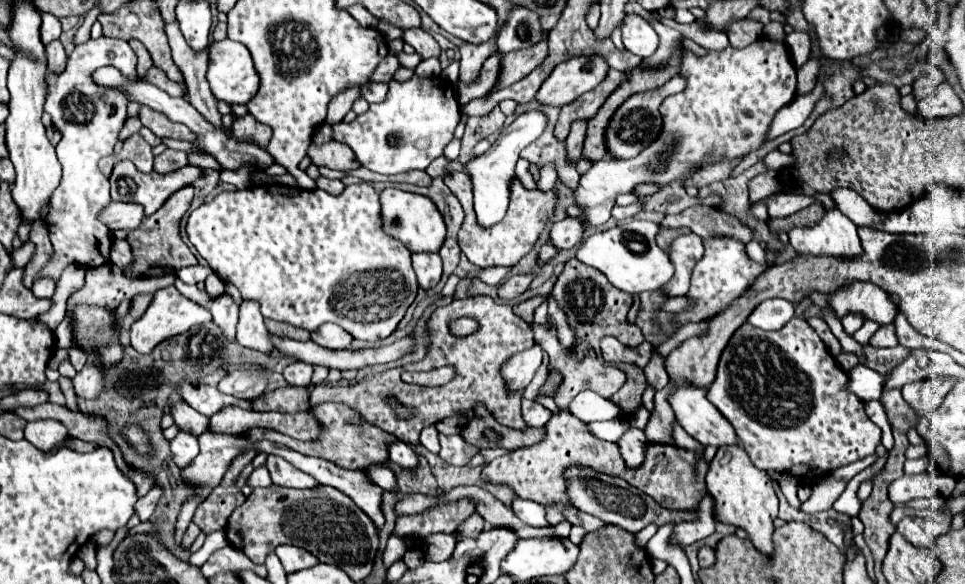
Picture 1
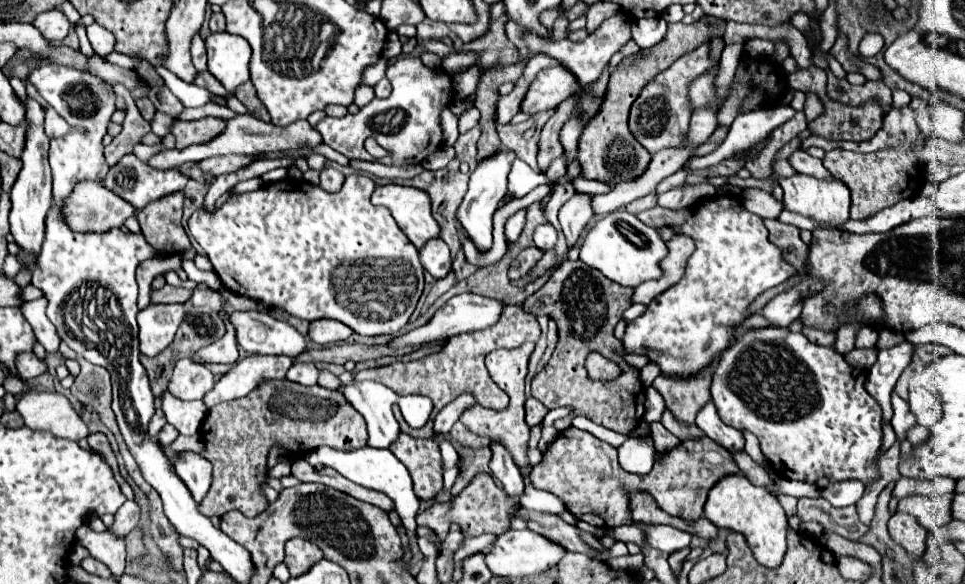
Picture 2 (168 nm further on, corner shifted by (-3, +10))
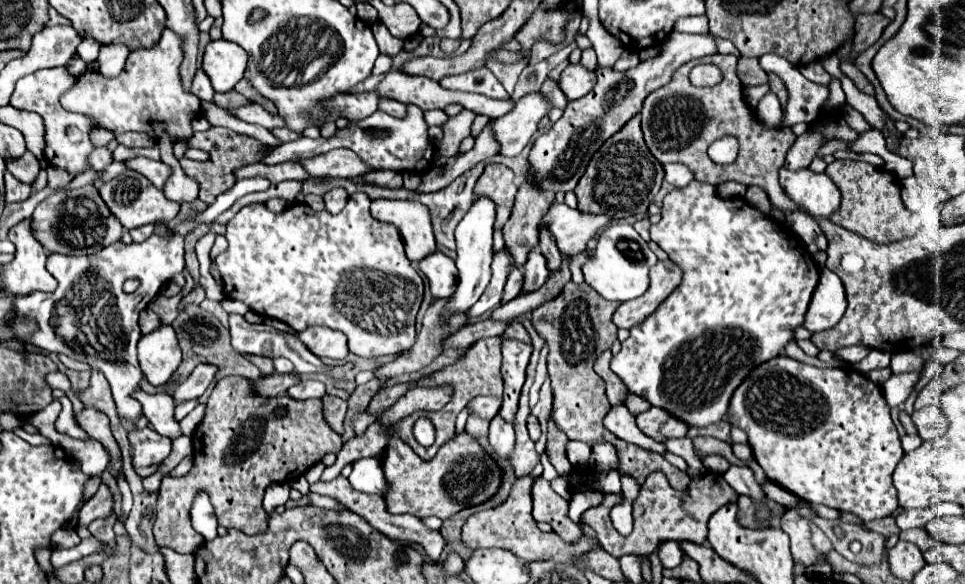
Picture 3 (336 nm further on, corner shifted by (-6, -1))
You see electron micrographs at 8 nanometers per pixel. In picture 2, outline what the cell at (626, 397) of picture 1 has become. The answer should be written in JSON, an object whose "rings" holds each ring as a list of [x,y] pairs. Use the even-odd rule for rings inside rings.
{"rings":[[[567,260],[557,268],[551,278],[535,292],[531,294],[523,310],[529,314],[547,314],[557,322],[559,328],[559,342],[557,348],[543,368],[533,378],[531,392],[537,400],[541,400],[549,410],[571,406],[573,414],[555,420],[555,428],[569,428],[571,420],[575,416],[587,416],[595,424],[601,424],[609,430],[615,430],[619,434],[631,434],[637,424],[643,420],[645,414],[645,388],[639,380],[639,370],[625,364],[621,342],[613,336],[615,324],[621,320],[621,314],[631,306],[631,288],[621,288],[619,284],[613,284],[611,280],[605,280],[601,272],[595,272],[581,260],[571,262]],[[599,352],[601,356],[617,358],[621,376],[613,382],[595,382],[589,378],[585,360],[587,354]]]}

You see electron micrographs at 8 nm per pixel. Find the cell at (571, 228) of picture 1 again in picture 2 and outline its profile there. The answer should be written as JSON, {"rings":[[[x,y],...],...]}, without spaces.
{"rings":[[[541,224],[541,226],[537,226],[537,230],[535,230],[535,234],[533,234],[533,244],[539,248],[539,250],[543,250],[543,252],[547,252],[547,250],[551,250],[553,246],[555,246],[555,242],[557,242],[557,230],[551,226],[551,224]]]}

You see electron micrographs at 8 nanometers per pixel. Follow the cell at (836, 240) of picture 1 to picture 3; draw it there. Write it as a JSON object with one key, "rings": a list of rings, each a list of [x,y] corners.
{"rings":[[[782,167],[780,185],[784,193],[800,207],[800,211],[812,217],[830,219],[842,203],[840,189],[824,173],[814,173],[810,169],[788,171]]]}

